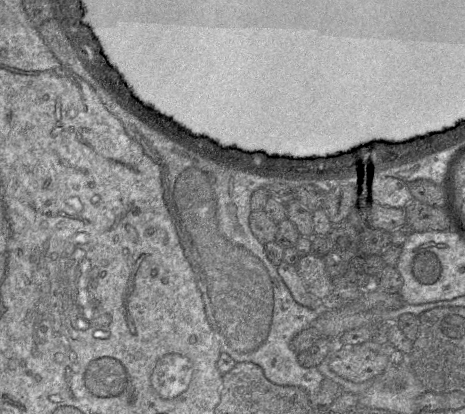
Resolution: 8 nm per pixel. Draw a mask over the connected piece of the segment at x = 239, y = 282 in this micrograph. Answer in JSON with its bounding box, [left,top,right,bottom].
[38,19,371,397]

